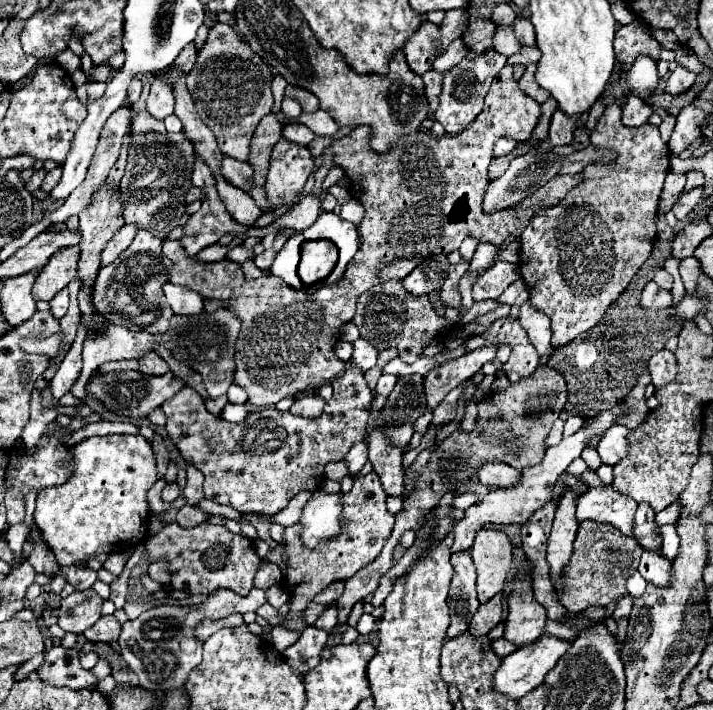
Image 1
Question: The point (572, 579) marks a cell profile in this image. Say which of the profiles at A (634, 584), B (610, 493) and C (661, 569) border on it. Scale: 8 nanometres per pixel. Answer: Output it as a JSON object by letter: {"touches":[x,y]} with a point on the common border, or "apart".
{"A":{"touches":[626,580]},"B":{"touches":[609,523]},"C":{"touches":[639,558]}}

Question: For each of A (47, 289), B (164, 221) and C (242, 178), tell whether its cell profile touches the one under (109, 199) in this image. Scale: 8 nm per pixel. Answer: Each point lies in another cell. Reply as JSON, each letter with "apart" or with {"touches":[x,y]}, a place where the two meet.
{"A":{"touches":[78,261]},"B":{"touches":[123,204]},"C":"apart"}

